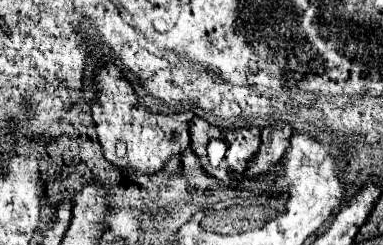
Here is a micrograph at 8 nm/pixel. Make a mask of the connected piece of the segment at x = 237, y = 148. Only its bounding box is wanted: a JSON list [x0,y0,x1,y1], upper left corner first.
[210,127,260,183]

